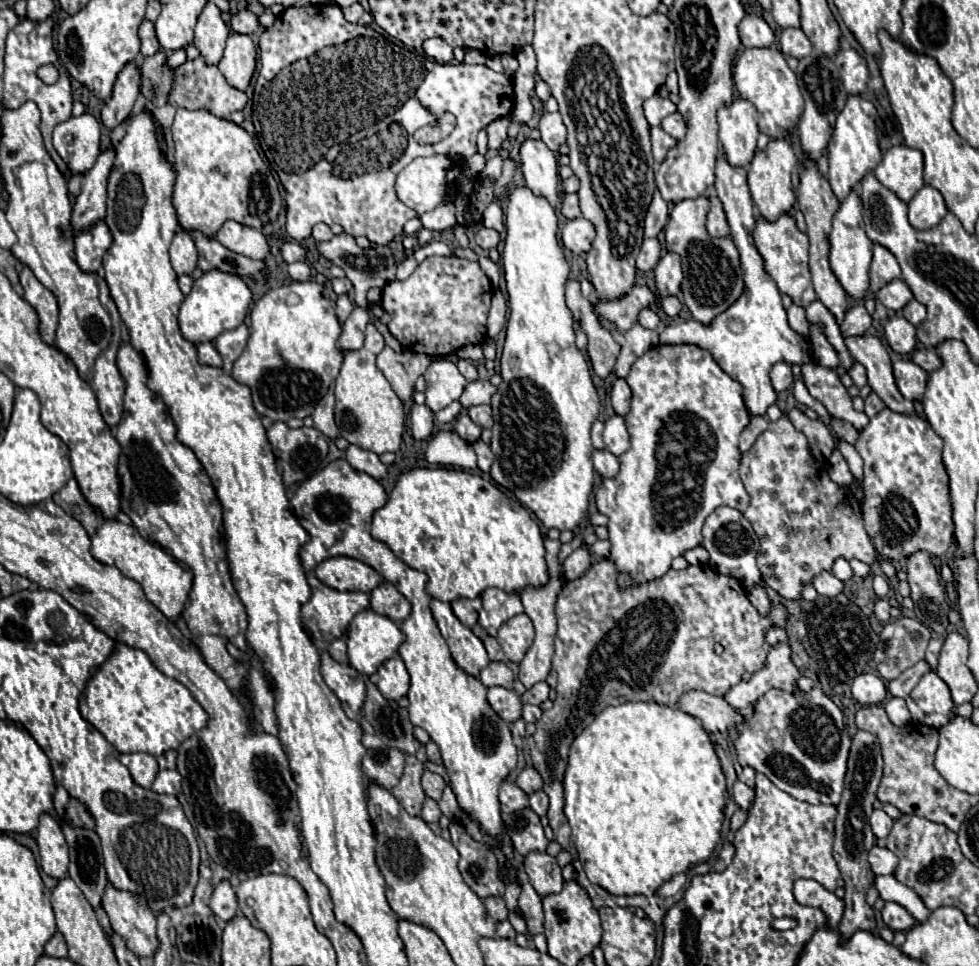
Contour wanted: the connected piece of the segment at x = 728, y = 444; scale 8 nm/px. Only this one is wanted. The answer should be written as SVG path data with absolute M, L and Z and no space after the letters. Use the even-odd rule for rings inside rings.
M692 344L656 346L632 364L626 380L632 388L632 406L626 414L630 448L618 456L618 474L614 478L602 478L594 490L598 512L608 516L608 558L616 566L616 582L620 588L638 586L664 576L676 556L684 556L684 552L700 546L702 524L720 504L746 508L750 502L738 476L738 438L750 424L748 410L742 402L742 386L716 364L708 350Z

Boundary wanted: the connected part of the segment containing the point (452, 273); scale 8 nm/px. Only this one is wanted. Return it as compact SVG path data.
M430 256L406 280L390 282L382 290L382 308L390 314L388 330L404 350L428 356L450 356L462 346L486 338L486 318L494 288L478 262Z

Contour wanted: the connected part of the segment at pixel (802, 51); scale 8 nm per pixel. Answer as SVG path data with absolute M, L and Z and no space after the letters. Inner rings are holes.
M784 28L780 38L780 50L786 56L802 58L812 52L812 42L806 38L802 28Z

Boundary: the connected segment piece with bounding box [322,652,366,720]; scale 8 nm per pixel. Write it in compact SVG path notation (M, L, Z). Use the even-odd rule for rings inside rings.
M322 652L322 676L330 690L340 698L348 718L358 720L366 700L364 678L350 664L338 664L330 660L328 652Z

